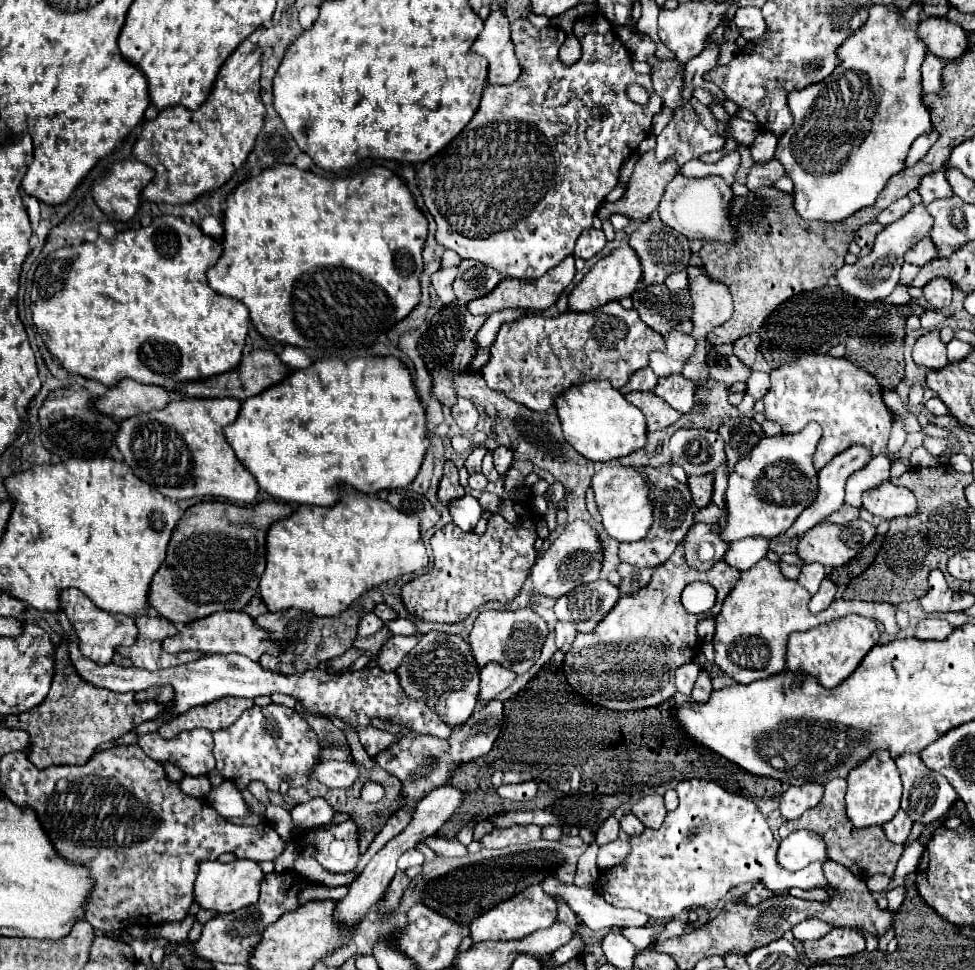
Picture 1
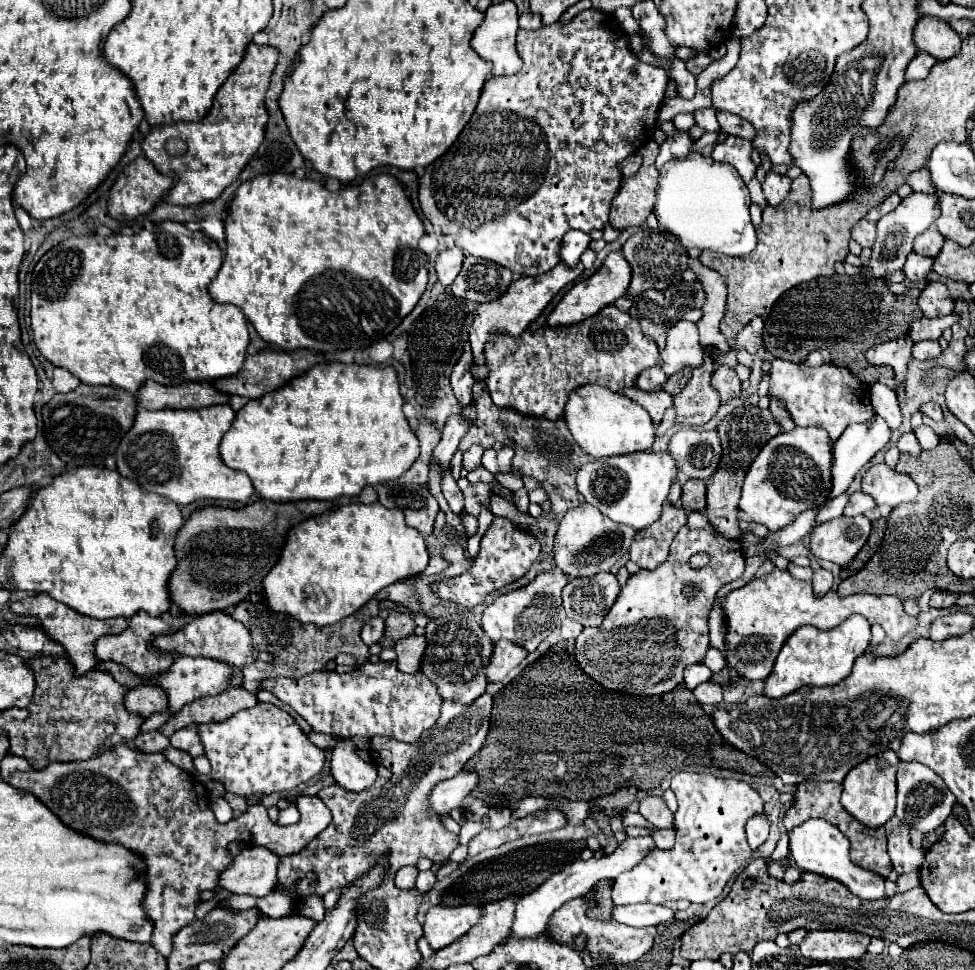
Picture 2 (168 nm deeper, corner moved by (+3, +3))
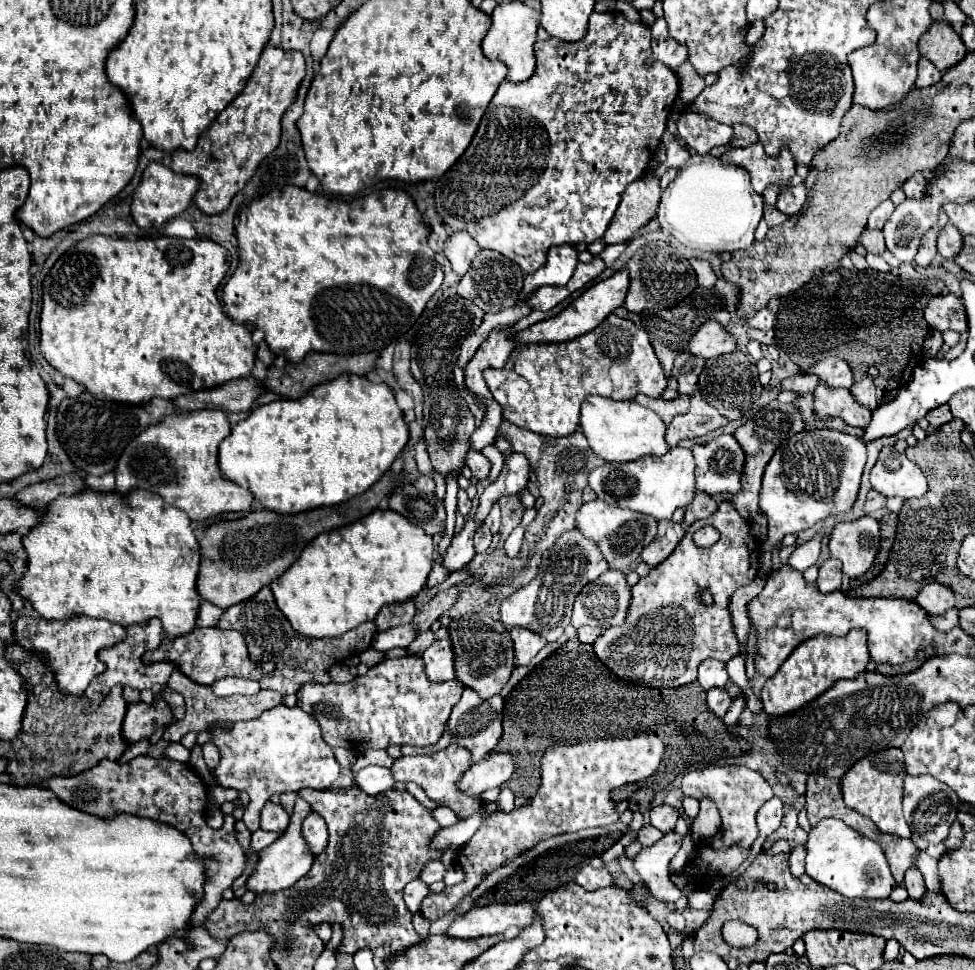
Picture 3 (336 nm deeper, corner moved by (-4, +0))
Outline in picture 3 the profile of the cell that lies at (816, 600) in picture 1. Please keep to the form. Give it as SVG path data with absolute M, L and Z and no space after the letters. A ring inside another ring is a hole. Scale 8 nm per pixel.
M827 558L819 566L819 576L817 576L817 586L821 592L835 592L841 590L841 564L835 558Z

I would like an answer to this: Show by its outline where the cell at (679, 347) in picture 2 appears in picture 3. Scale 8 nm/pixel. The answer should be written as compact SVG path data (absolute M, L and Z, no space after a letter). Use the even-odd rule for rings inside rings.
M709 320L693 336L687 350L695 356L709 360L709 358L717 358L721 354L729 354L729 352L737 350L737 340L717 320Z

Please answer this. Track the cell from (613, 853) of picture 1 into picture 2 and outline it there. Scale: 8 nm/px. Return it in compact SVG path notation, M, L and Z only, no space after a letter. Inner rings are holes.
M628 837L626 841L622 841L622 843L616 847L614 853L604 855L604 857L600 857L600 859L596 859L596 857L592 857L592 859L588 859L588 861L582 861L582 859L580 859L580 861L568 865L568 869L562 869L560 873L552 875L544 885L540 885L540 889L532 891L530 895L526 895L526 897L522 897L522 899L518 901L518 905L516 905L516 919L514 919L514 925L512 925L512 937L518 937L518 939L522 939L522 937L534 937L534 935L546 931L546 921L548 921L548 917L550 917L560 905L564 905L566 901L570 901L570 899L574 899L574 897L586 895L586 893L588 893L598 881L602 881L602 879L616 879L620 873L630 871L630 869L632 869L638 861L642 861L644 855L646 855L650 849L654 849L654 847L656 847L656 845L654 845L654 841L652 841L650 837L636 837L636 839Z

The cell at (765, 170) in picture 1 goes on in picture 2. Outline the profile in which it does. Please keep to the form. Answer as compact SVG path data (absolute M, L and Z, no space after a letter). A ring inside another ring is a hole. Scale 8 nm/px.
M770 171L762 183L762 193L770 205L778 205L786 199L790 191L790 177Z

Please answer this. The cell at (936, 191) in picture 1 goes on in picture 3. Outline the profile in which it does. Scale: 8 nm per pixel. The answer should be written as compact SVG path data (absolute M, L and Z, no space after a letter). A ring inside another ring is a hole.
M917 172L915 176L911 176L905 184L903 184L903 192L907 198L917 198L921 200L925 196L925 186L927 186L927 180L925 180L925 174Z

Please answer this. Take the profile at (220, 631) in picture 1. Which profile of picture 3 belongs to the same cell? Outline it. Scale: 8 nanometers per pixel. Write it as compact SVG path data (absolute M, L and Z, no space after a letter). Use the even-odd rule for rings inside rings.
M197 628L195 632L175 638L165 648L165 660L173 662L187 678L195 680L197 684L211 686L215 680L235 676L235 678L251 678L259 680L263 672L257 670L255 662L249 660L249 652L245 640L235 630L221 630L221 628Z

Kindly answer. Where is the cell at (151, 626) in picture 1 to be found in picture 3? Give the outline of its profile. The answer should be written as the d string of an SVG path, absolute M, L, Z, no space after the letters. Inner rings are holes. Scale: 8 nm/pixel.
M149 620L147 624L135 624L135 626L127 626L127 638L119 644L115 644L113 648L107 648L99 654L99 660L105 664L105 682L101 686L101 694L103 698L109 694L109 690L115 684L125 684L137 690L151 690L155 684L165 686L169 680L169 674L173 672L173 664L171 662L155 662L151 666L145 666L141 662L141 656L145 650L155 650L159 648L159 644L163 642L163 626L159 624L159 620Z

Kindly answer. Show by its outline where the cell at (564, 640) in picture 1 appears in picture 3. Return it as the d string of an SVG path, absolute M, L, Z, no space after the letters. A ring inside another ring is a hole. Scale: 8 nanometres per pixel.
M581 626L581 628L577 630L577 634L579 634L579 640L581 640L581 642L593 644L593 642L601 636L601 630L599 630L599 628L589 628L589 626Z

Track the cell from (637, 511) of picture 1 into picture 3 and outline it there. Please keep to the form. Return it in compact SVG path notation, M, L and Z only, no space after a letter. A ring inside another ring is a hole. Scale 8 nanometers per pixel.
M675 446L665 456L645 456L643 460L605 464L589 474L589 486L609 504L623 506L641 514L649 514L657 520L671 520L677 508L691 504L695 494L695 460L689 448Z

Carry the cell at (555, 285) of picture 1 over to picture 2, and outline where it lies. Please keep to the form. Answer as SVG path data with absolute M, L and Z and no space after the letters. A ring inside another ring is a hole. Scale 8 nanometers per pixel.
M560 263L554 269L550 269L548 273L542 273L540 277L520 277L520 279L512 281L512 285L508 287L508 293L504 293L504 297L498 297L492 303L478 305L476 311L474 311L474 323L472 323L472 329L470 329L470 345L472 345L474 361L484 363L484 345L486 345L486 339L488 339L490 333L504 331L512 337L518 337L532 321L538 319L538 315L552 301L552 297L562 287L566 287L568 283L578 279L582 271L584 271L582 263L578 263L576 267L568 267L568 265Z

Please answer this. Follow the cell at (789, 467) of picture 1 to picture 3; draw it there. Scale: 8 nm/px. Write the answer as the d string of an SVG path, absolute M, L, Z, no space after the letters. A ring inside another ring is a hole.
M803 430L785 440L777 450L763 474L759 508L767 516L769 532L763 544L759 572L771 572L771 550L781 546L783 536L799 534L827 516L845 514L853 508L863 466L867 460L865 444L861 438L839 430Z

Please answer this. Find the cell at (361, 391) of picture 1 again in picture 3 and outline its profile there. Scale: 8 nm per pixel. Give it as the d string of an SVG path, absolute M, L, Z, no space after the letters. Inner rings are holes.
M341 374L337 380L315 386L303 398L275 400L255 408L219 444L219 468L227 480L251 490L263 508L277 514L299 514L363 494L391 468L407 440L409 430L391 388L355 374Z

